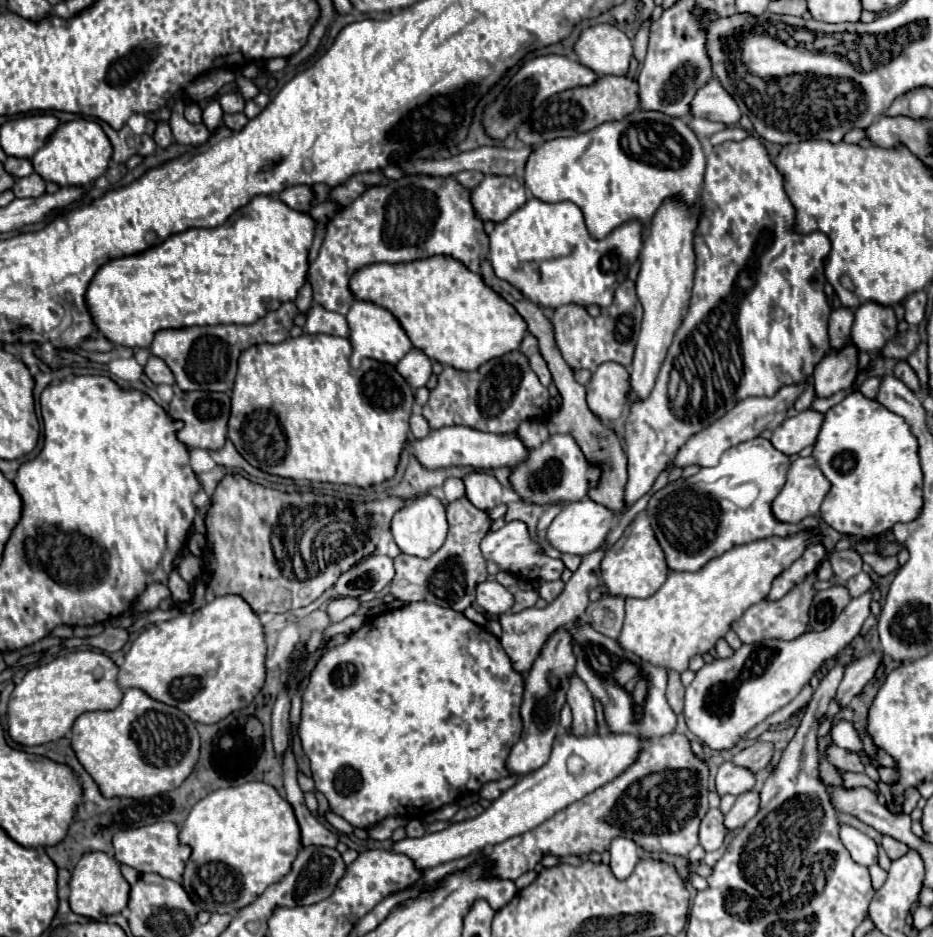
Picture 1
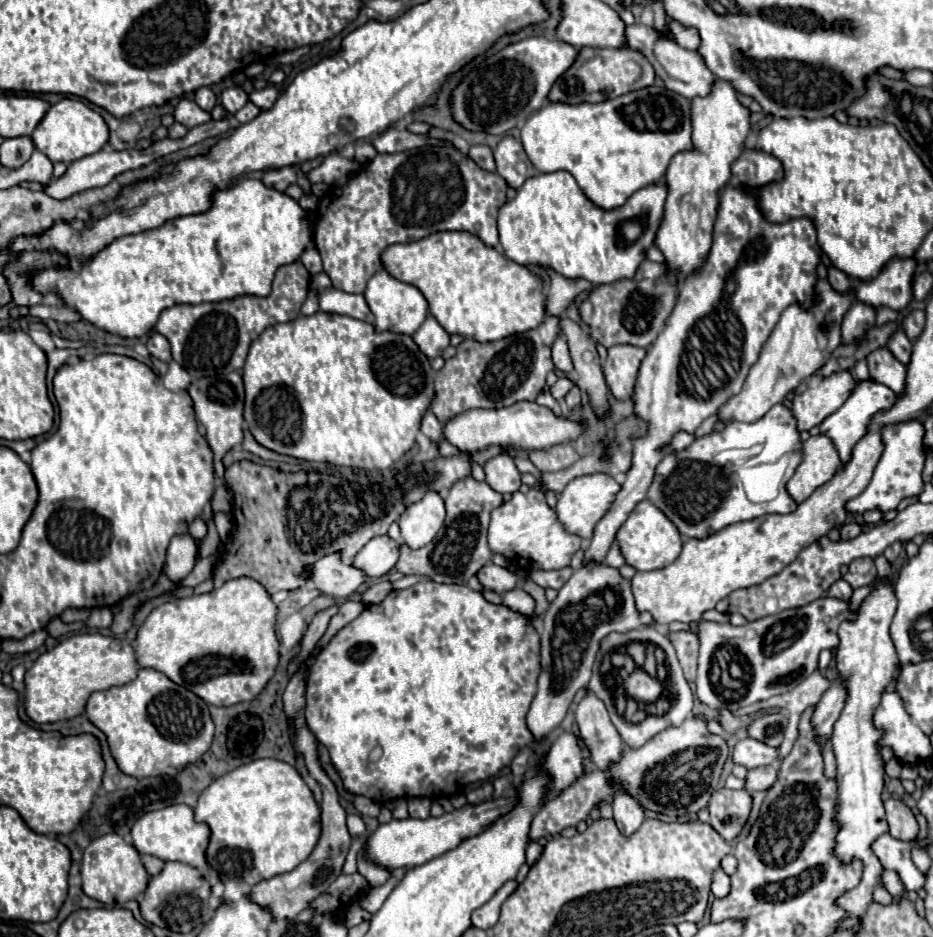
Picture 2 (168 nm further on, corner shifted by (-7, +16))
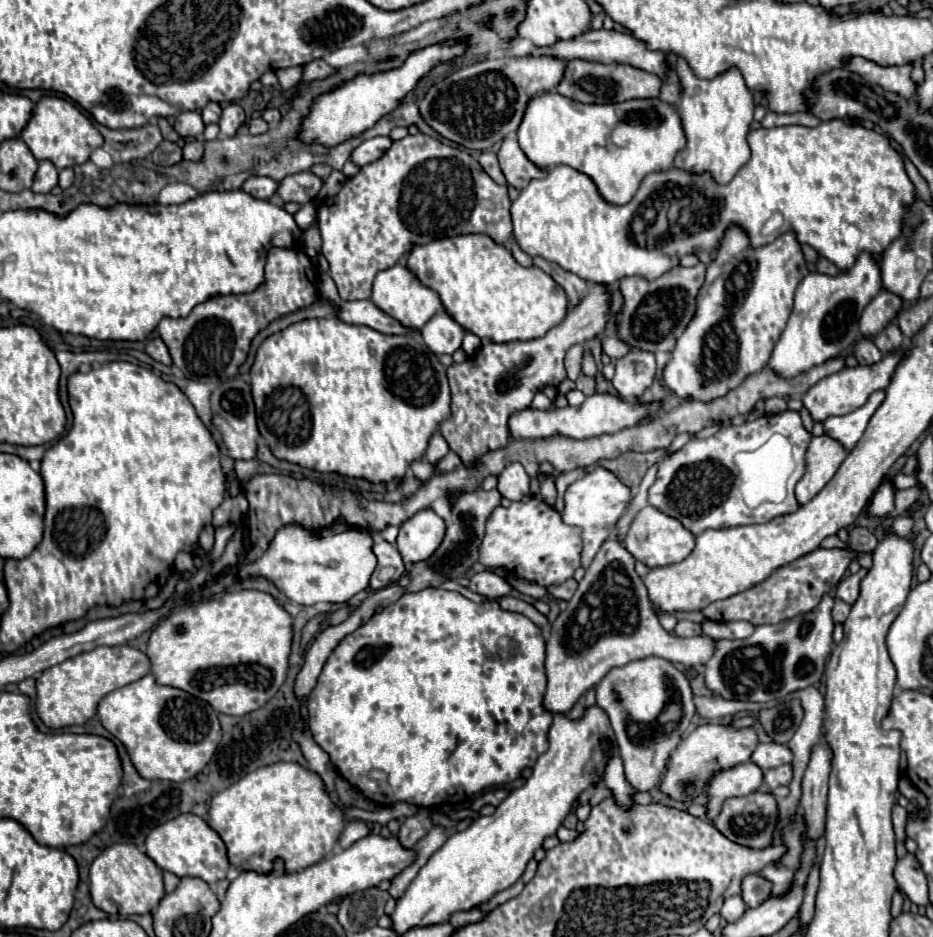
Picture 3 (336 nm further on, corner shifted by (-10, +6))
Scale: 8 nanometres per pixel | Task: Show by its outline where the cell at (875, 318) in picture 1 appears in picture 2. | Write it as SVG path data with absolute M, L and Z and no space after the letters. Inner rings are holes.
M892 258L876 278L858 282L856 300L874 308L888 306L900 310L912 300L912 276L916 270L916 258Z

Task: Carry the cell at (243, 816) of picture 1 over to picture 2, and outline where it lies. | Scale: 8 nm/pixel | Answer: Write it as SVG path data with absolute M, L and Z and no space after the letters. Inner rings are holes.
M274 758L252 760L252 762L244 764L244 766L238 766L238 768L234 768L232 772L228 772L228 774L216 778L216 780L200 794L198 806L194 808L194 818L196 818L196 822L206 822L206 824L210 826L210 830L212 830L212 838L210 838L208 852L206 852L208 866L210 866L214 872L218 872L220 880L226 882L226 880L232 878L232 880L236 880L238 884L248 884L248 886L254 886L254 884L258 884L260 880L268 880L268 878L272 878L272 876L276 876L276 874L284 874L284 872L290 872L292 868L296 868L300 862L304 862L304 860L310 856L312 848L316 846L316 842L318 842L318 838L320 838L320 806L316 804L316 800L314 800L314 796L312 796L312 790L306 786L304 778L298 774L298 770L296 770L294 766L290 766L290 764L282 762L282 760L274 760Z

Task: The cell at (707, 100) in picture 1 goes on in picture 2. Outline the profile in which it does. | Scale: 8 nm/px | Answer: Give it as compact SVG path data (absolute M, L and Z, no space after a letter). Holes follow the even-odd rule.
M632 24L626 26L624 30L624 42L630 50L638 50L644 52L644 56L648 58L648 62L654 66L656 74L664 80L666 88L684 96L684 98L696 98L696 96L706 96L710 92L712 82L716 80L716 76L706 68L704 60L698 56L698 52L688 52L686 48L680 48L674 40L662 36L656 28L646 26L646 24Z

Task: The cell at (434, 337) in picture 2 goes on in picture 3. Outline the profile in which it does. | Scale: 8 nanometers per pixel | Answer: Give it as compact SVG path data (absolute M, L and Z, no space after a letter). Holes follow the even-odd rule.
M439 310L435 318L431 318L431 322L427 322L427 326L423 326L419 334L425 346L433 354L441 356L441 354L453 354L455 350L459 350L465 332L445 310Z

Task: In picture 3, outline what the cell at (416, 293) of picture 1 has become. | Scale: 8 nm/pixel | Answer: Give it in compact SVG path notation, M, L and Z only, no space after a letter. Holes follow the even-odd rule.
M469 234L469 236L455 236L455 238L441 238L433 240L423 246L415 246L405 266L415 278L439 294L439 300L445 312L467 332L473 332L481 340L489 340L495 344L507 344L515 340L533 340L547 334L553 326L557 326L567 312L567 296L561 286L553 282L549 274L541 268L523 268L515 262L511 252L505 246L495 244L485 234Z

